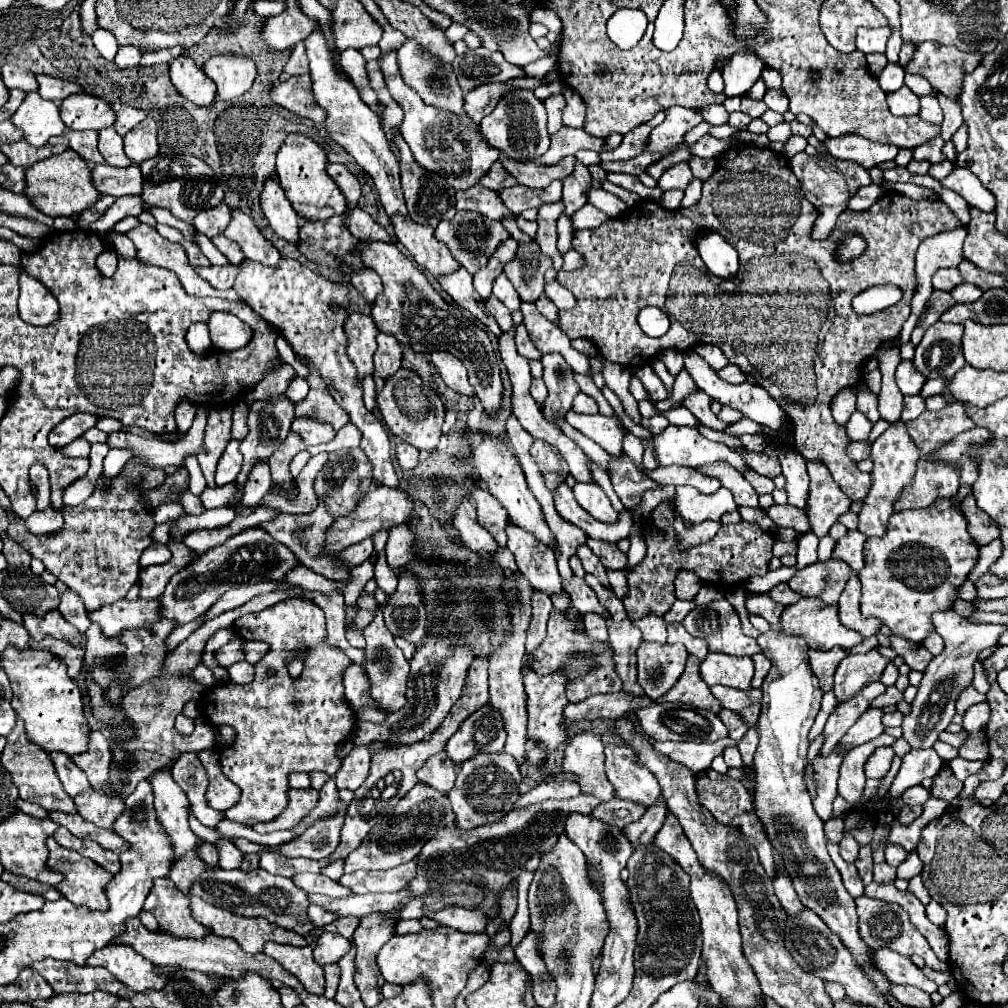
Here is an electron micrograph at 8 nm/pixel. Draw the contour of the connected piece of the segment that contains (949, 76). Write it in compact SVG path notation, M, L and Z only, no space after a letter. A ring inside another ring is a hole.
M923 42L913 56L913 62L909 62L905 70L911 74L921 74L935 90L957 100L963 74L973 72L981 58L983 54L967 54L939 42Z

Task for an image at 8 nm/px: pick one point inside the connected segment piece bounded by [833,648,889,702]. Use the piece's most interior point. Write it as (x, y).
(856, 671)

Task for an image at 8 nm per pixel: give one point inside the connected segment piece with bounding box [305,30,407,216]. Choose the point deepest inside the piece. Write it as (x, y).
(350, 123)

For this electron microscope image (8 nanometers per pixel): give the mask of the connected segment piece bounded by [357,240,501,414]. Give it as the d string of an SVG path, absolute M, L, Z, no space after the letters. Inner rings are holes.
M361 240L357 252L363 264L373 268L383 282L383 292L373 302L373 318L377 326L381 330L393 332L403 346L409 346L415 352L429 356L437 350L445 350L455 354L467 366L469 382L475 388L483 408L493 414L501 402L501 378L491 340L479 322L471 314L455 308L453 304L447 304L429 284L423 270L419 270L395 244Z

